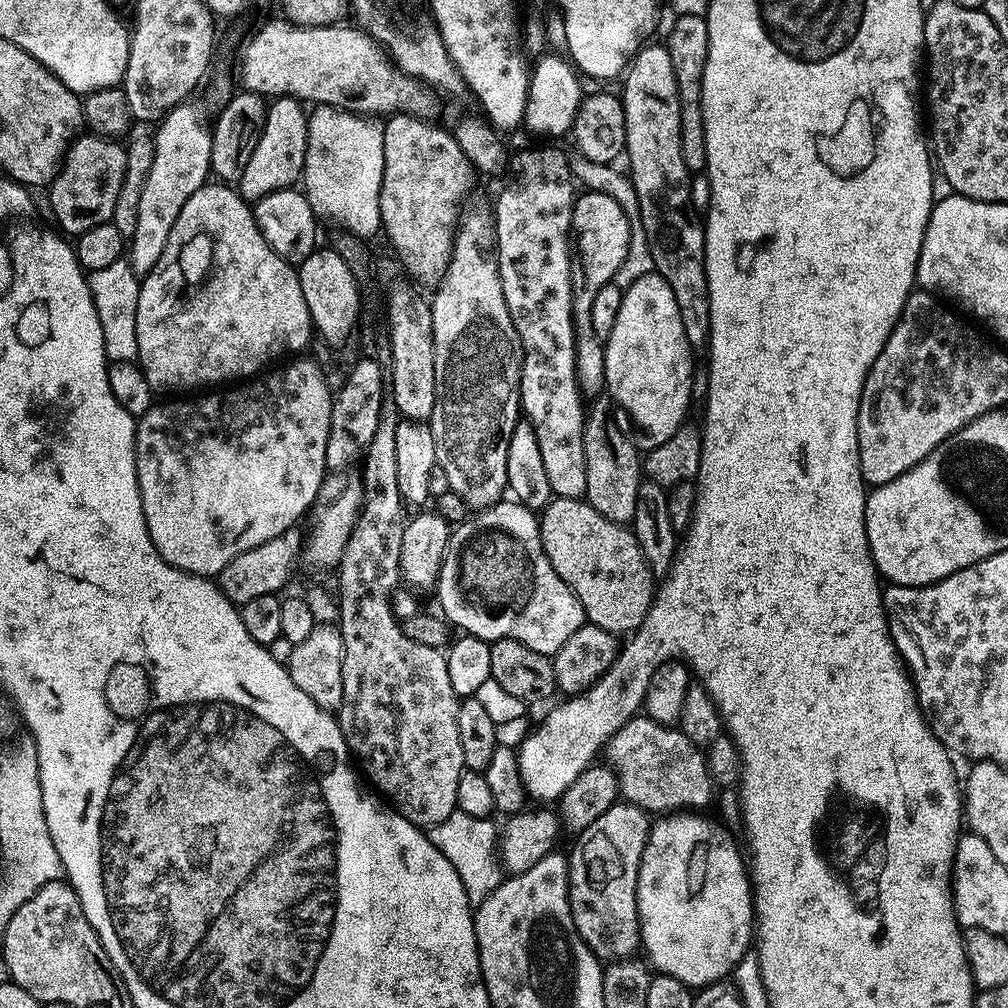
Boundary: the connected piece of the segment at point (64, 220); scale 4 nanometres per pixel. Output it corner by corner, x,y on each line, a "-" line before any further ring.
80,134
77,135
76,139
72,141
68,146
68,151
64,153
64,158
60,166
59,172
56,177
52,180
50,187
47,189
48,192
48,204
52,207
52,212
56,215
56,220
60,223
59,231
64,234
69,234
73,237
81,236
86,230
90,230
94,226
99,224
107,224
112,219
114,214
114,202
118,202
118,190
122,190
122,178
126,174
126,154
124,153
125,145
117,142
115,139
106,136
97,136
95,134

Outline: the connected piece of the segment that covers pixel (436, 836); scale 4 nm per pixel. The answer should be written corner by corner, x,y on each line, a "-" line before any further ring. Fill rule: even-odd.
457,810
427,829
432,845
446,854
446,862
458,870
458,878
462,878
468,902
473,906
482,903
500,885
502,879
502,865
498,859
498,828
491,822
491,819
471,817
470,814

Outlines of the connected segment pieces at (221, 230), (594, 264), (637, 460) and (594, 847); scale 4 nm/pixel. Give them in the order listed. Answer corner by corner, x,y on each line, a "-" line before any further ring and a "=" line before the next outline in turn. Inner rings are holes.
206,182
190,198
186,198
186,206
182,206
182,214
174,222
174,230
170,230
170,238
166,238
166,250
162,250
162,258
141,279
140,293
138,294
138,361
144,377
153,393
176,392
172,394
188,394
191,388
208,390
211,384
224,384
229,382
244,382
247,376
255,372
263,373
271,360
279,356
288,356
291,352
300,352
314,337
310,310
306,306
306,298
302,298
302,282
299,271
287,260
283,260
271,246
262,238
256,225
256,218
249,201
240,195
235,187
223,182
=
581,191
572,205
572,323
576,325
576,380
585,393
596,394
605,387
604,344
590,326
590,309
602,286
613,283
618,266
630,246
630,226
622,207
610,194
=
600,394
587,409
584,418
584,458
586,460
586,490
584,496
598,514
627,525
636,509
638,490
642,483
642,456
636,453
632,440
612,421
614,404
=
617,802
602,814
602,818
594,818
590,826
579,833
576,845
570,851
568,866
568,901
574,918
574,926
578,934
586,942
586,946
601,962
624,962
637,951
641,951
640,919
636,909
636,879
640,869
642,850
648,841
650,827
649,813
637,804

